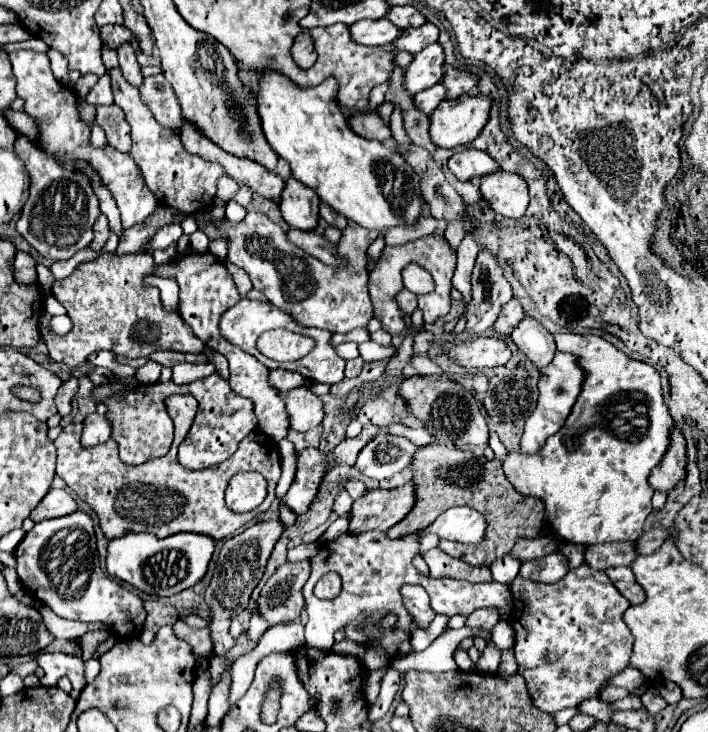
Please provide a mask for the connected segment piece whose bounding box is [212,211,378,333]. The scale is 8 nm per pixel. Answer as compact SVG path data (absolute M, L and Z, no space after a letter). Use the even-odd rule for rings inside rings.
M248 211L240 223L212 223L212 231L216 237L230 239L228 259L248 273L254 289L262 291L272 305L288 313L298 325L328 329L330 333L348 333L352 329L366 327L372 319L372 301L366 287L366 249L374 243L378 231L366 231L356 223L348 223L338 243L344 267L328 267L316 257L306 255L302 249L288 243L280 225L258 211ZM342 247L348 247L348 251Z

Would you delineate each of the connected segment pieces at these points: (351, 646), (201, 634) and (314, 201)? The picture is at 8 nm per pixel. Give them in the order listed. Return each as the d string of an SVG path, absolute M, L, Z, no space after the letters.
M348 639L334 643L332 651L340 653L340 655L352 655L352 657L360 659L360 665L364 665L364 651L360 651L360 647L356 647L356 643L348 643Z
M176 621L172 627L174 627L176 635L186 639L186 643L192 647L192 651L198 653L200 657L206 659L212 653L212 641L210 641L210 629L208 627L192 629L192 627L184 625L182 621Z
M288 177L280 195L280 211L290 227L312 231L318 225L318 205L320 197L310 187L304 187L298 179Z

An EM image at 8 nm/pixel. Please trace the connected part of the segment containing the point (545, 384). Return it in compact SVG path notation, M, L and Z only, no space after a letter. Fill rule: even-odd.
M556 353L552 363L548 367L544 367L542 371L542 377L538 381L538 391L540 391L540 397L538 397L538 405L536 409L532 411L532 415L526 419L526 427L524 427L524 433L522 433L522 439L520 439L520 453L526 453L526 455L534 455L536 451L540 451L544 447L544 441L560 431L560 427L564 425L578 393L580 393L580 387L582 387L582 379L584 379L584 373L582 369L576 365L576 359L568 353Z

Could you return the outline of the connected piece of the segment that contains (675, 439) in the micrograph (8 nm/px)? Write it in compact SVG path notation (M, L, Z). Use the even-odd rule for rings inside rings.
M672 429L672 443L668 453L664 455L662 463L650 471L648 483L654 491L670 495L674 487L686 477L686 441L684 437Z

